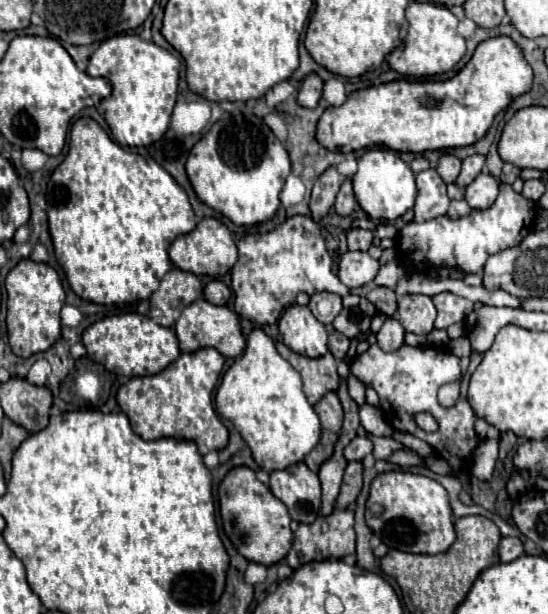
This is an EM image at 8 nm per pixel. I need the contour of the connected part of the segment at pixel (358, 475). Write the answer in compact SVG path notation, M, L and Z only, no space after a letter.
M348 462L340 494L336 498L336 508L352 508L356 502L356 496L360 494L362 488L362 464L360 462Z

